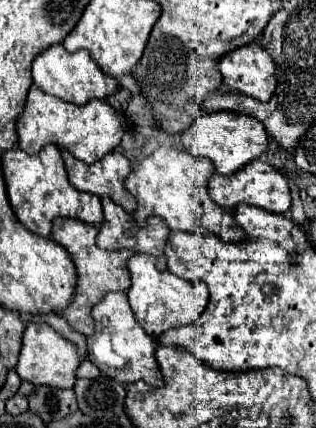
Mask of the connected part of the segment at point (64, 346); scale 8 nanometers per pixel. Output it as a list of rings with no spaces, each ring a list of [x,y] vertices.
[[[30,323],[24,331],[22,339],[22,351],[16,365],[16,371],[20,379],[30,381],[34,385],[48,385],[48,387],[60,387],[60,389],[72,389],[76,383],[76,371],[80,367],[82,359],[78,353],[78,347],[64,339],[58,331],[54,331],[46,323]]]

